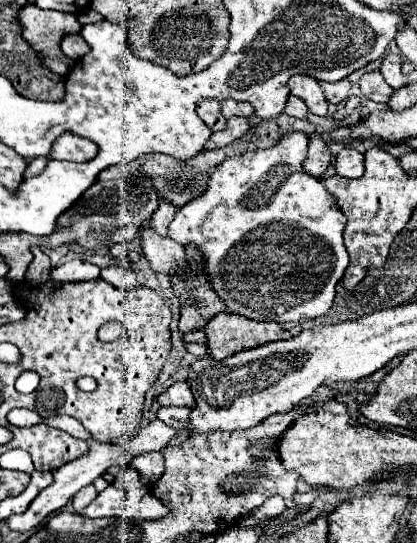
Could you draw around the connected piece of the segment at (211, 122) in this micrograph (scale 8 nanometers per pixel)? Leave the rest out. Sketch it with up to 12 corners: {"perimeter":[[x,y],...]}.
{"perimeter":[[217,100],[197,102],[197,116],[213,132],[225,128]]}

